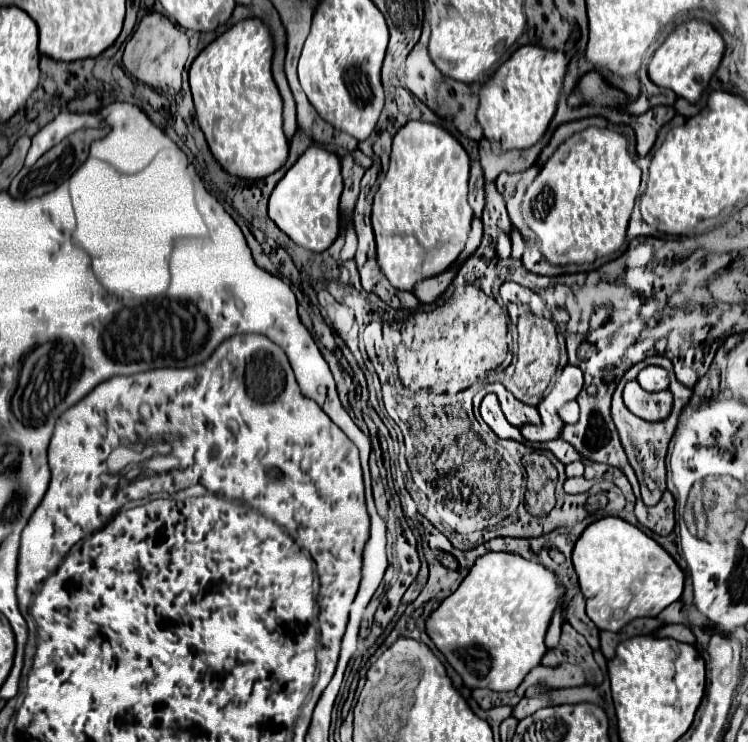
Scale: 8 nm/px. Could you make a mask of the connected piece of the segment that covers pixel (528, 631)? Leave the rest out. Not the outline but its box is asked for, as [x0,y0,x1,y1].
[427,553,567,691]

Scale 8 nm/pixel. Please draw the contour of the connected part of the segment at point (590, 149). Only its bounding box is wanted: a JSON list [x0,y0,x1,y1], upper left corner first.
[521,127,641,265]

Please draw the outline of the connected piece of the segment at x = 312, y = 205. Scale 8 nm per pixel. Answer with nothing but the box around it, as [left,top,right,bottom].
[269,145,343,253]

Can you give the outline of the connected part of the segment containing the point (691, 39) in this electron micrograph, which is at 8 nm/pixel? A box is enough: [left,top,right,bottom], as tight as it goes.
[649,19,725,103]

